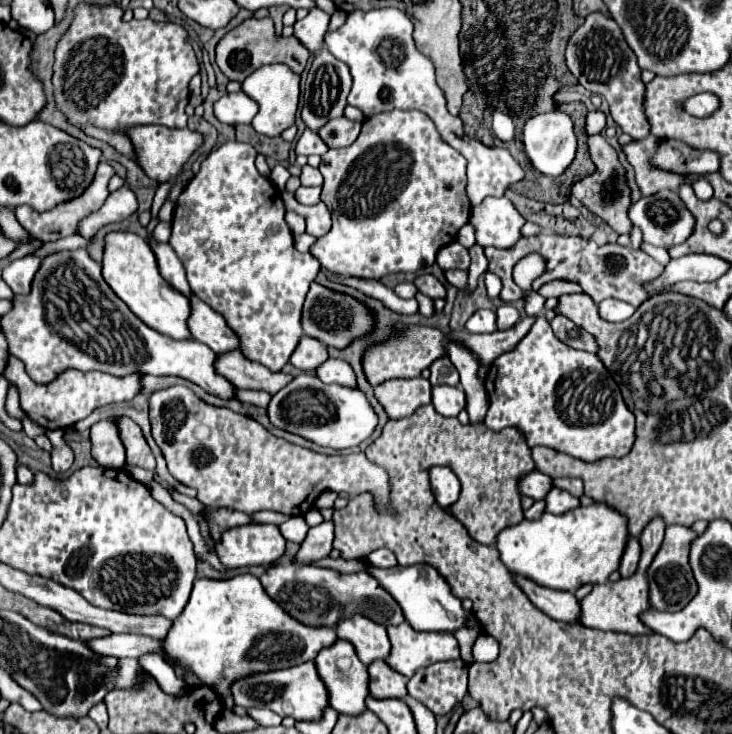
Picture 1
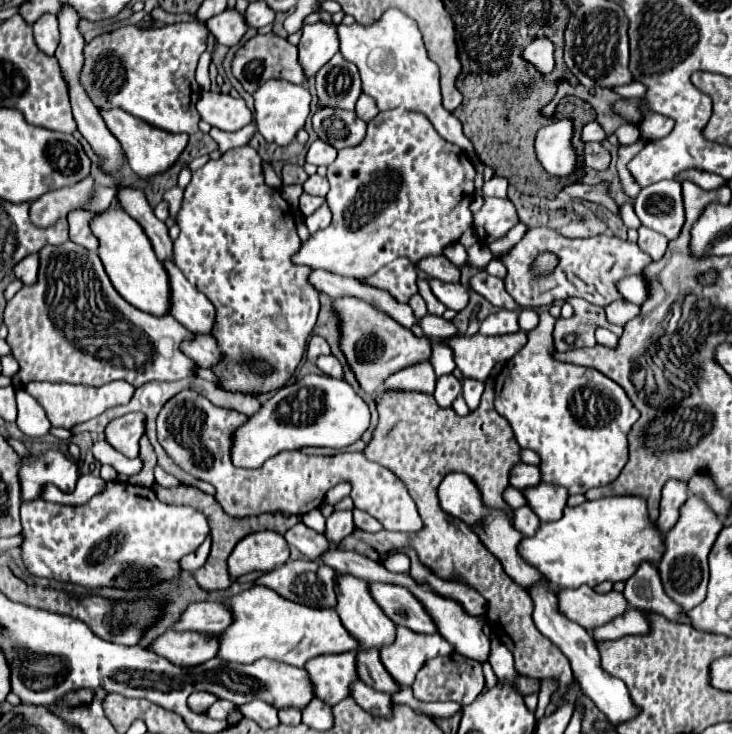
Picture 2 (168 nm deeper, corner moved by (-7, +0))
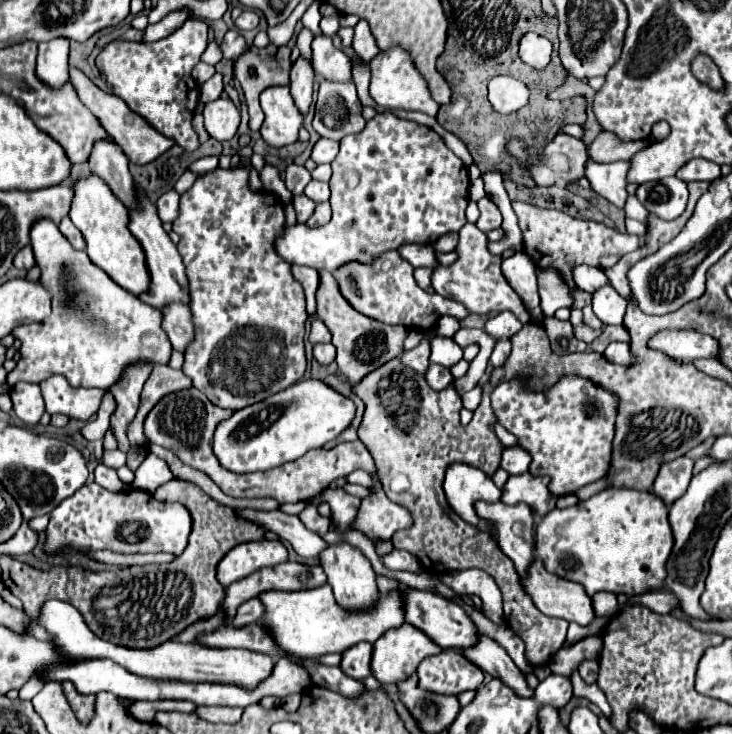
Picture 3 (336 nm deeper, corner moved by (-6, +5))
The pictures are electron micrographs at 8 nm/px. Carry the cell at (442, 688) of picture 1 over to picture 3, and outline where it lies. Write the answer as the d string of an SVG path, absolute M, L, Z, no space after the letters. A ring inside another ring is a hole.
M454 648L428 656L418 666L418 686L434 690L434 694L456 696L466 690L476 690L482 680L484 672Z

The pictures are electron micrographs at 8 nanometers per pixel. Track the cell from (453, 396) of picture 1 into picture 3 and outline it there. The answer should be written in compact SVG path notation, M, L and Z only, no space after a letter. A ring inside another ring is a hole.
M430 364L428 374L426 374L426 382L430 384L430 388L432 388L432 390L440 392L440 390L448 388L448 386L454 382L454 378L452 378L452 374L450 374L450 370L448 370L448 368L438 366L438 364Z

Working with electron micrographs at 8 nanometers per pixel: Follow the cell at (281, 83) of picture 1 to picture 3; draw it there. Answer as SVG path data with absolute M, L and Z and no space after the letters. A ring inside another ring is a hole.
M272 86L264 90L260 94L260 104L266 114L260 128L262 138L276 148L296 142L304 116L300 114L300 110L296 110L296 104L292 102L290 86Z

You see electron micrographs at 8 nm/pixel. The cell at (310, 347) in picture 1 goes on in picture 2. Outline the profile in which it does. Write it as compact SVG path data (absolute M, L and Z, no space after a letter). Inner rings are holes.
M313 335L313 337L309 339L309 345L307 345L307 357L309 357L311 361L315 361L319 355L329 355L329 353L331 353L331 349L329 349L329 345L327 345L327 341L325 341L323 337Z

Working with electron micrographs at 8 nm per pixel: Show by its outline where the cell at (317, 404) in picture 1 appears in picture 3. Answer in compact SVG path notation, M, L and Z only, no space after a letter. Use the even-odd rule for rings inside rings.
M308 378L308 380L300 380L292 386L288 386L286 390L282 390L278 394L268 396L264 402L256 402L248 408L234 412L228 420L218 424L212 446L224 468L228 468L232 472L264 472L264 470L282 466L284 462L296 460L296 458L304 456L308 450L322 448L326 442L336 440L336 436L342 434L352 424L354 416L356 416L356 404L350 398L342 396L338 390L334 390L332 386L328 386L322 380Z

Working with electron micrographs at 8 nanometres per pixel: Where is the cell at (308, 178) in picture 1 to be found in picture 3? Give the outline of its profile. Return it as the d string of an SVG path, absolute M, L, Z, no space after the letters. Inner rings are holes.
M310 180L304 194L308 198L312 198L314 202L324 202L330 198L330 190L328 190L328 182L318 182L318 180Z

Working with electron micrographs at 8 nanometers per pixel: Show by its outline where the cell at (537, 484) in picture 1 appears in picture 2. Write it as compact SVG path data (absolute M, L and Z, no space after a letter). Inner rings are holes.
M517 463L513 465L511 473L509 473L509 483L517 489L525 489L525 487L535 487L541 481L541 473L537 465L527 465L527 463Z

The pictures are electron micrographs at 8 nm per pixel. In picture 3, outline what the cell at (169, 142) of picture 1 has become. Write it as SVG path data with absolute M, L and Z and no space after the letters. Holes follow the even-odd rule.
M70 68L70 82L74 84L82 104L88 106L88 110L92 110L92 114L96 114L96 118L100 120L104 130L108 130L108 134L116 140L116 144L120 144L120 148L124 150L124 154L128 156L130 162L134 162L134 164L148 164L148 162L156 160L160 154L164 154L166 150L170 150L174 146L174 142L170 138L160 134L144 118L140 118L136 112L132 112L118 96L108 94L108 92L100 90L96 84L92 84L90 78L86 78L80 70Z

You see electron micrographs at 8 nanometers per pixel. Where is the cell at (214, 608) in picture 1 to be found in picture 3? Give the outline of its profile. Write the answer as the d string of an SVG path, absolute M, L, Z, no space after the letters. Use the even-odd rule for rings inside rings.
M328 584L316 590L302 590L302 592L268 590L264 594L258 594L258 598L264 606L264 614L256 624L262 626L268 634L272 634L278 650L298 658L318 658L330 652L342 654L344 650L356 646L358 642L376 642L386 630L396 628L404 622L402 600L396 590L384 594L376 610L358 612L358 614L342 610L336 604L332 588Z

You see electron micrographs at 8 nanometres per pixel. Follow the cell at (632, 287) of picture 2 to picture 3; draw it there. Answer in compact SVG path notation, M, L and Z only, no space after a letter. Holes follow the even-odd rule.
M592 266L574 268L574 282L580 290L590 292L590 294L596 292L600 286L610 286L608 276L600 268L592 268Z

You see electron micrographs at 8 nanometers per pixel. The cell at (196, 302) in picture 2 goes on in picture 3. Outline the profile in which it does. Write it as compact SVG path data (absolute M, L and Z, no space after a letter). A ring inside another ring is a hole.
M140 194L140 208L130 212L130 226L128 228L138 238L138 242L144 246L144 254L146 254L146 260L148 260L148 270L150 270L150 276L152 276L150 290L140 294L140 300L148 302L154 308L164 308L164 306L168 306L168 302L188 304L190 302L190 298L188 298L188 278L186 278L186 272L184 272L182 258L180 258L176 246L172 244L170 236L164 232L162 222L156 214L156 206L150 204L144 194Z

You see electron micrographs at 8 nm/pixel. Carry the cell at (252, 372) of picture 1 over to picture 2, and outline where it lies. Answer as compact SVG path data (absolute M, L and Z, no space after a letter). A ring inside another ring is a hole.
M197 333L191 341L181 341L179 349L181 349L183 355L187 355L199 367L205 367L205 369L209 369L219 359L219 355L217 355L217 341L211 335Z

